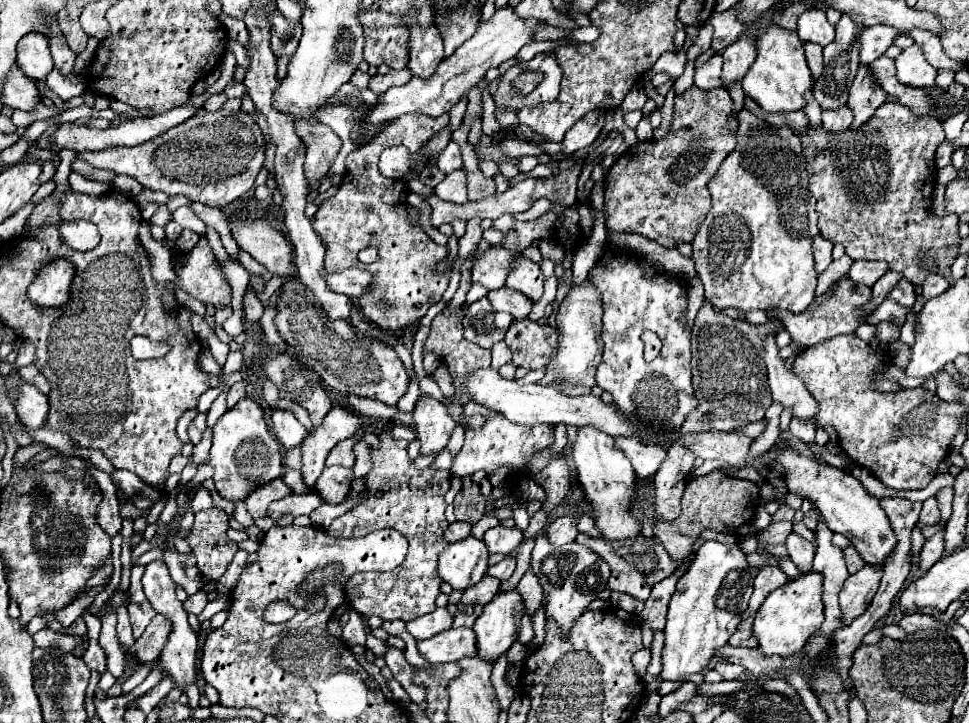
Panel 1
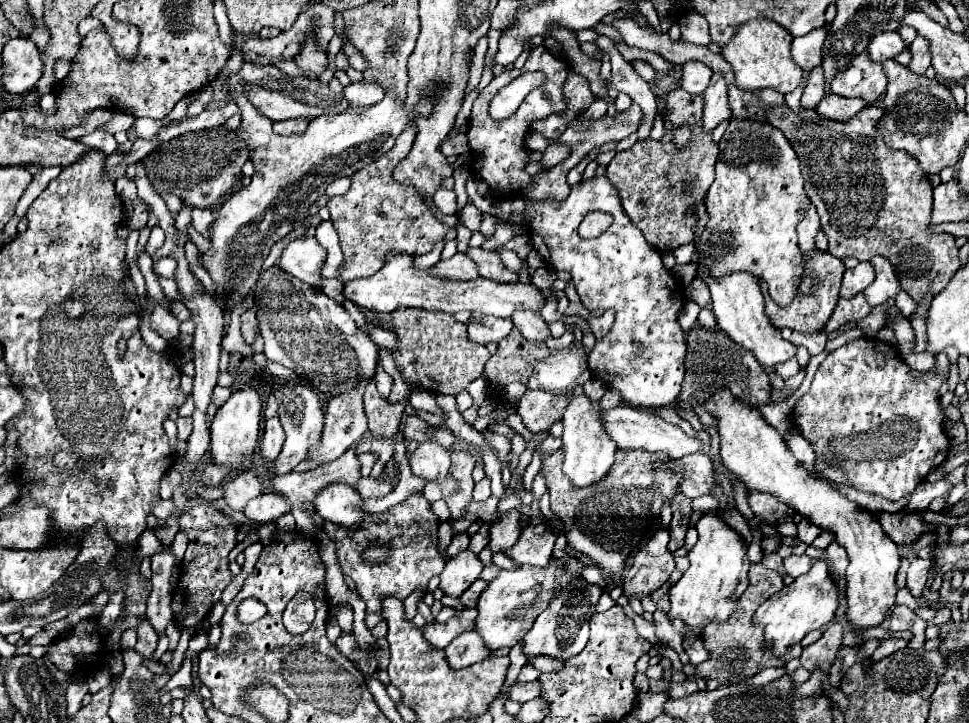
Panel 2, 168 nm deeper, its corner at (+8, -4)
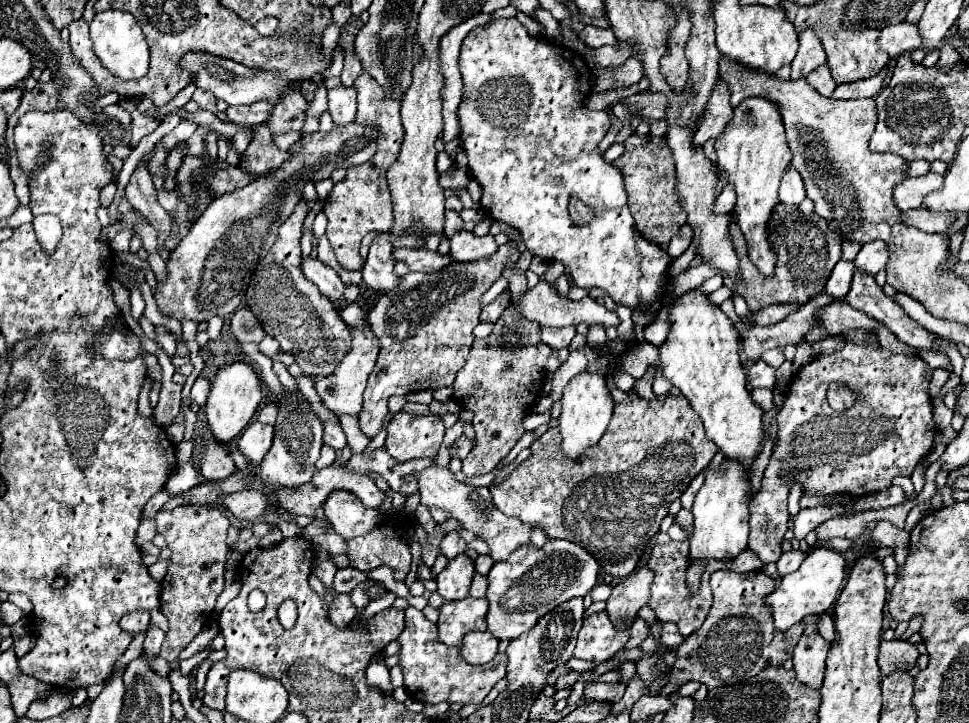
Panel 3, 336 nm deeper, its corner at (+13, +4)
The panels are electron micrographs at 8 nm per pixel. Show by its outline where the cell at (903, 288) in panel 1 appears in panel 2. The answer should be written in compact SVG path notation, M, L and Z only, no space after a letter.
M872 256L870 264L876 270L876 280L864 290L864 296L866 296L868 304L878 306L886 298L896 298L896 294L900 292L900 284L898 284L898 276L896 276L892 264L888 262L888 258Z

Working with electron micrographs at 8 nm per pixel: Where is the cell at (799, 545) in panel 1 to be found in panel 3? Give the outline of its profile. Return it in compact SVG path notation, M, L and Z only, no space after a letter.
M791 550L791 552L781 554L781 558L777 560L777 570L779 570L779 574L781 574L781 576L787 576L787 574L795 572L805 558L807 558L807 552L801 552L801 550Z

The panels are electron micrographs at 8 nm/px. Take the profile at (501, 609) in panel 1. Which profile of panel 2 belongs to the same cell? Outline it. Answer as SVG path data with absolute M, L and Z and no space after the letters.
M576 556L552 558L546 568L534 568L530 564L522 564L516 570L502 570L482 592L478 600L478 620L476 632L484 638L490 650L498 648L512 648L516 646L522 636L532 628L534 620L542 610L548 608L550 600L564 588L568 588L574 580L582 578L582 570L588 564Z

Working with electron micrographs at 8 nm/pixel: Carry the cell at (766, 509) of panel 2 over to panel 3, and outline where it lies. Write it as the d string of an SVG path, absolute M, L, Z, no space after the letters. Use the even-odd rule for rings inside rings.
M845 340L841 350L833 354L819 354L813 362L803 366L785 396L781 412L777 414L779 444L765 468L761 490L751 498L751 532L749 550L753 550L765 564L777 562L781 556L781 542L787 532L787 494L793 482L801 482L803 490L811 494L851 494L865 496L891 486L895 476L911 476L917 462L921 462L933 448L937 428L933 422L931 394L929 394L929 366L919 356L895 354L873 344L855 344ZM831 382L847 384L855 390L857 400L851 408L837 412L827 404L827 388Z

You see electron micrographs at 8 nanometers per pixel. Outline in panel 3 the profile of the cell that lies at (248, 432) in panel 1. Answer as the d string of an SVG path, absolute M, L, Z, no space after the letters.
M233 362L233 364L225 366L223 370L219 370L217 378L211 384L211 392L209 392L209 398L207 398L207 404L205 404L205 412L207 412L207 420L209 420L209 430L213 432L213 436L219 442L229 444L251 422L251 418L253 418L261 398L263 398L261 382L259 382L257 374L253 372L253 368L249 364Z

